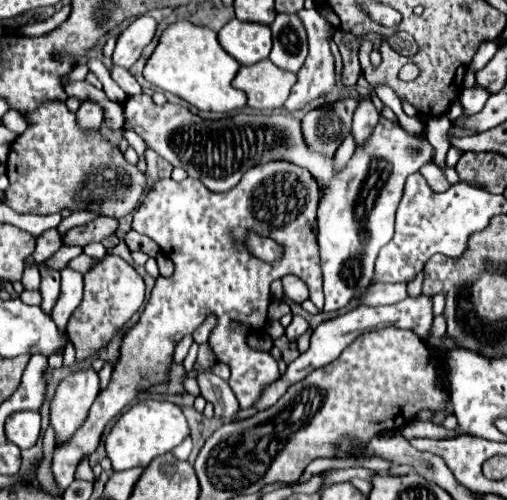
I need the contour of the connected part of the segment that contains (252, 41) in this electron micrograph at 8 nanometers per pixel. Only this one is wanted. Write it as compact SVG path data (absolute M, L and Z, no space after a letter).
M232 19L218 31L218 41L240 65L254 65L270 55L272 33L268 25Z

